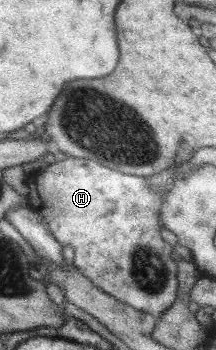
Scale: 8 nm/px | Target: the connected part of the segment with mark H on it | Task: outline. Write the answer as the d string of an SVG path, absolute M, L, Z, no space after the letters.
M66 157L61 161L50 163L42 172L36 172L31 175L27 186L28 189L31 190L27 196L27 204L37 207L37 210L46 221L47 227L50 229L52 236L58 241L58 244L67 244L72 247L72 264L86 276L87 279L90 279L92 283L102 290L102 292L113 296L115 299L118 299L120 302L132 308L147 312L151 317L154 317L155 320L158 320L161 312L165 311L173 303L173 300L178 297L176 294L178 288L177 262L170 258L170 254L172 254L173 251L172 246L162 240L161 228L158 226L159 218L157 217L157 212L162 202L163 192L161 192L161 190L155 190L148 181L144 181L142 176L118 172L93 160Z

